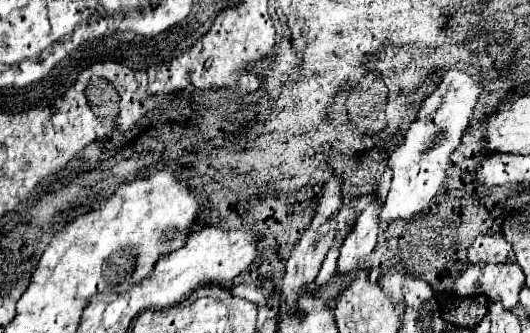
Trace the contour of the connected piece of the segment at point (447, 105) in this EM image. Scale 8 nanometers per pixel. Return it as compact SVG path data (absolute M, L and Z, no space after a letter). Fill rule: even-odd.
M458 70L447 71L440 85L425 99L418 112L418 119L414 119L406 131L404 143L390 155L390 169L392 169L392 183L386 199L382 201L382 211L378 213L378 223L390 219L406 219L412 217L428 207L428 203L436 197L438 189L446 179L446 171L450 167L450 155L460 145L462 131L472 119L476 101L480 95L480 77L468 75ZM434 131L442 131L442 143L434 143L430 151L426 151L426 143L434 139Z

